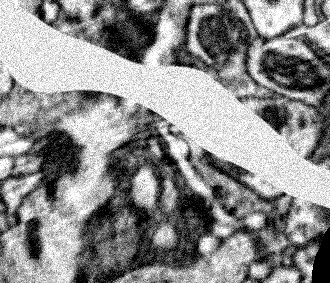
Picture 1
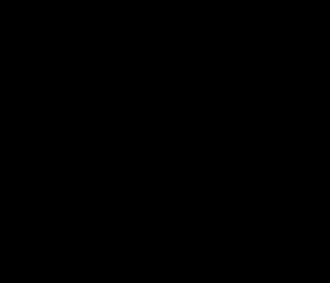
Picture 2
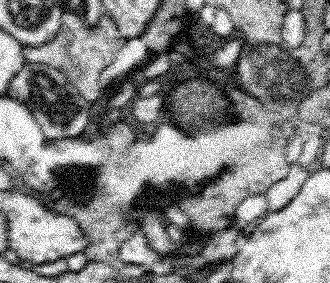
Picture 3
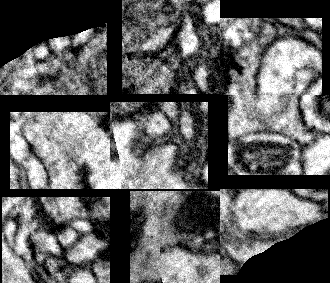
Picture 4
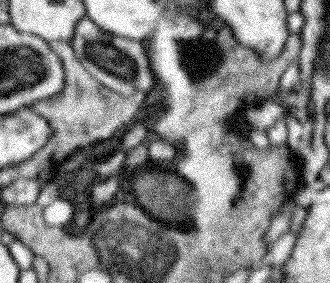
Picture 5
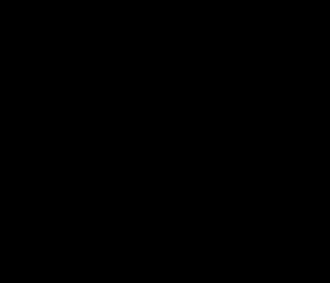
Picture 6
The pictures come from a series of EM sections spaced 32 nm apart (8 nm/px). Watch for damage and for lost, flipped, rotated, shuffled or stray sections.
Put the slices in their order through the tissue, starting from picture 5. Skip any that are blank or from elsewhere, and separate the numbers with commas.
5, 4, 3, 1

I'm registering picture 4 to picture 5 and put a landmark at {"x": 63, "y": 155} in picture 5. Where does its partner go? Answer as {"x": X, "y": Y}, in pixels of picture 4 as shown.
{"x": 234, "y": 79}

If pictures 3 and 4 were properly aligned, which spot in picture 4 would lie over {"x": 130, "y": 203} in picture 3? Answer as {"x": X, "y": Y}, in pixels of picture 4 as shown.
{"x": 139, "y": 236}

